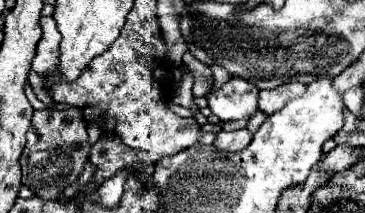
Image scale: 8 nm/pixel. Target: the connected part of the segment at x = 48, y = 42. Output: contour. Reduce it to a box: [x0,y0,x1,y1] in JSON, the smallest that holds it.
[32,16,62,76]

